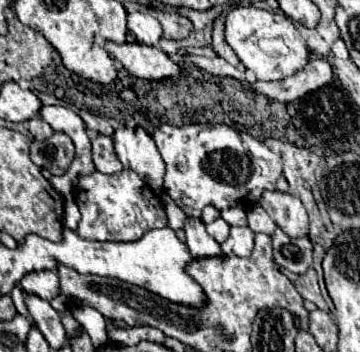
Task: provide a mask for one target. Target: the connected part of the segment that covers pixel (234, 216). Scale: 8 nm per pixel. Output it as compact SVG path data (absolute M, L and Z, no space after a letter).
M226 208L220 212L220 216L230 224L230 226L246 226L246 212L242 208Z

